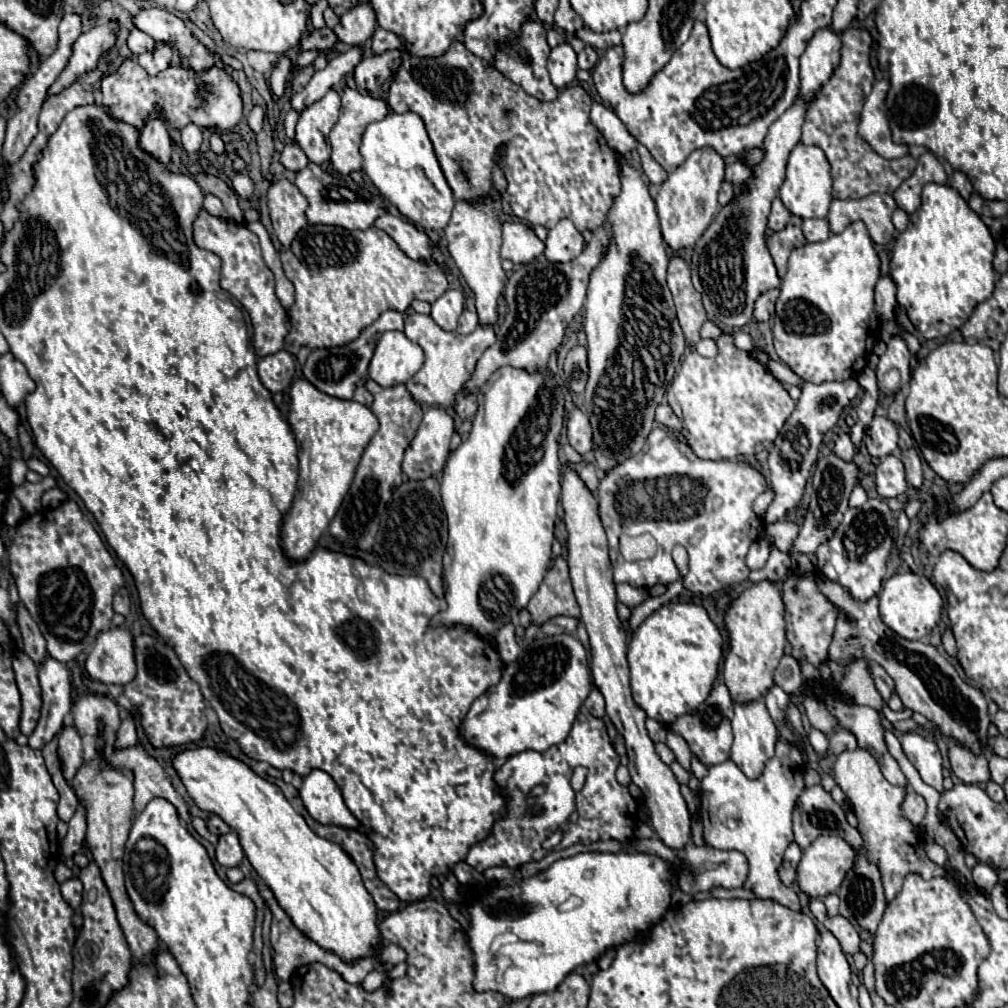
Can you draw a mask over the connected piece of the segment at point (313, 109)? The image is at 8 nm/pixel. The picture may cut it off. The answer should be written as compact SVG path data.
M329 90L321 100L317 100L301 112L295 142L305 150L309 162L321 164L329 160L329 132L339 118L339 108L339 94L335 90Z

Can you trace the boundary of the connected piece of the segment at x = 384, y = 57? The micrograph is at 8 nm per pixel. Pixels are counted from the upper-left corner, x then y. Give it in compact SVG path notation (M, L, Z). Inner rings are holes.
M387 50L387 52L371 54L371 56L363 58L355 66L357 88L367 90L367 92L379 90L385 84L385 80L397 72L399 64L401 64L401 52L399 50Z

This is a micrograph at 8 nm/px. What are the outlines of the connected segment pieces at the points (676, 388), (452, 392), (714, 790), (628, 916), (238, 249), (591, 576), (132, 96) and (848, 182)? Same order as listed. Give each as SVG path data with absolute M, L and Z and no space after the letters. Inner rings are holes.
M721 336L717 340L719 354L715 358L699 356L697 352L689 352L679 372L675 374L673 382L667 388L667 402L681 420L683 428L681 434L685 436L691 450L705 460L733 460L737 456L751 456L759 454L767 448L771 448L775 436L783 428L787 416L793 412L795 402L787 394L787 390L781 386L781 382L769 372L767 366L763 366L759 360L755 360L749 352L739 350L733 344L731 336Z
M413 314L405 318L405 334L409 340L417 342L425 352L425 364L421 370L407 382L407 390L421 404L439 404L443 408L453 408L457 394L463 390L463 384L471 378L479 356L495 342L493 326L479 324L479 328L471 334L447 332L435 324L435 320L427 314Z
M777 738L775 756L765 764L759 778L747 778L733 760L725 760L707 768L699 794L705 842L713 848L743 852L749 860L749 874L743 888L751 890L755 898L769 898L791 910L799 910L799 898L779 880L777 872L787 844L793 842L791 814L803 788L803 758L799 748Z
M581 852L553 862L545 874L525 878L515 886L493 886L483 892L481 898L475 898L465 906L465 912L469 914L467 942L475 962L473 986L477 992L495 990L513 1000L551 992L577 966L599 960L609 948L627 944L635 932L643 932L647 924L655 924L671 906L673 890L671 868L667 868L659 856L647 856L645 852ZM569 896L579 896L583 904L573 910L561 910L561 904ZM503 932L513 932L525 942L541 944L541 976L527 976L525 984L515 984L521 982L521 976L519 980L515 980L515 976L503 976L501 982L495 980L495 960L489 946L493 938Z
M203 208L193 222L193 240L199 248L221 256L221 262L223 262L221 264L221 286L231 296L235 296L243 304L247 314L251 316L253 346L257 342L255 354L259 358L265 358L265 356L271 356L271 354L283 350L285 336L291 330L291 320L289 320L287 310L283 308L283 304L279 302L279 298L275 294L275 276L263 262L259 238L249 228L245 228L245 224L235 224L225 218L213 216Z
M565 468L563 476L563 520L569 530L569 570L573 580L573 590L577 596L577 602L581 606L581 620L589 634L591 644L591 674L597 690L605 698L605 710L611 722L615 724L617 732L625 738L627 744L627 758L629 758L629 774L633 782L643 790L645 804L651 812L651 826L655 834L669 846L669 848L683 848L691 840L691 828L689 828L689 810L685 804L685 798L679 790L679 780L671 772L663 760L659 760L659 754L655 752L655 744L647 734L645 720L647 714L637 708L631 696L631 684L629 684L629 664L627 664L627 628L621 622L617 614L617 592L613 582L613 570L607 554L607 536L599 520L597 512L597 498L591 496L591 492L585 488L581 478L571 470Z
M125 58L115 74L107 74L101 80L103 108L115 120L131 124L137 132L151 116L163 118L171 128L181 130L187 124L197 124L199 128L211 128L229 132L243 118L241 90L233 76L223 66L211 66L203 72L195 72L185 66L169 66L159 72L159 76L147 76L135 58Z
M849 28L841 32L841 60L833 70L833 76L827 84L823 84L807 106L807 118L803 124L803 144L819 146L831 166L833 176L833 198L863 198L873 192L893 194L903 180L911 176L915 170L915 158L903 156L897 160L885 160L871 146L859 138L857 124L865 98L871 94L873 86L873 70L869 64L871 52L871 34L867 30Z

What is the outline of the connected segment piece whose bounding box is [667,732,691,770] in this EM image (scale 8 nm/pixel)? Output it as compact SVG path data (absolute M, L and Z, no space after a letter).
M669 732L669 734L667 734L667 746L673 750L677 762L679 762L683 768L691 770L691 768L689 768L691 748L689 748L689 744L683 740L683 736L679 736L679 734L675 734L675 732Z

